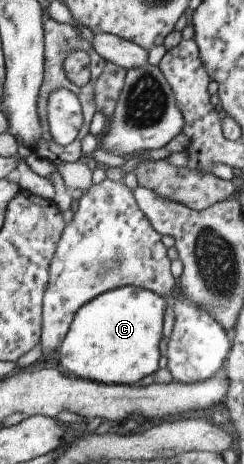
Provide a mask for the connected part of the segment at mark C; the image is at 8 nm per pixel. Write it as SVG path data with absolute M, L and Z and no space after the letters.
M122 286L86 302L73 317L68 335L56 349L57 363L76 377L103 384L134 384L142 377L152 375L158 369L158 352L161 339L162 315L164 315L165 298L147 289L134 286Z

